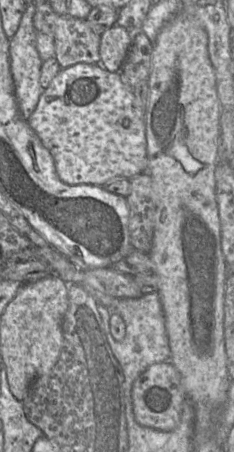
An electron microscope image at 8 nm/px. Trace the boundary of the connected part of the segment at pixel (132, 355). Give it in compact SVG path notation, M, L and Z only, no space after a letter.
M152 292L148 294L143 294L138 298L118 298L116 301L116 307L107 308L113 314L118 314L124 321L126 332L125 337L121 341L116 341L108 330L105 330L105 336L107 342L109 343L111 350L119 362L123 376L124 382L122 385L122 397L124 403L124 393L131 392L134 381L151 365L161 362L166 362L170 360L171 351L169 347L168 336L165 328L165 317L162 309L162 305L157 292Z

